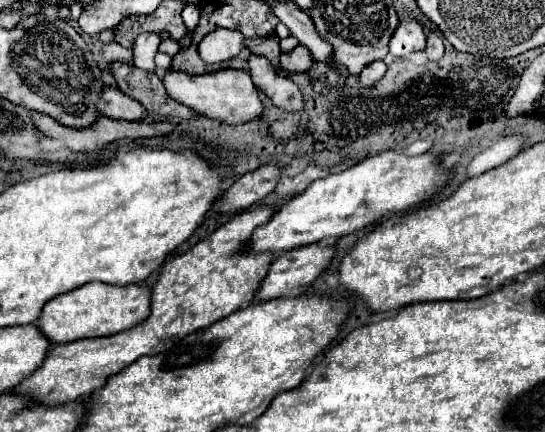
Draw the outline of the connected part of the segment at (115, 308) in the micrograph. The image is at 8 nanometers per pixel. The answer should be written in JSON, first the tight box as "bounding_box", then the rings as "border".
{"bounding_box":[36,282,150,344],"border":[[[88,282],[72,292],[64,292],[44,304],[36,326],[44,332],[50,344],[74,342],[80,338],[108,336],[132,328],[148,318],[150,312],[150,288],[146,286],[110,286],[104,282]]]}

